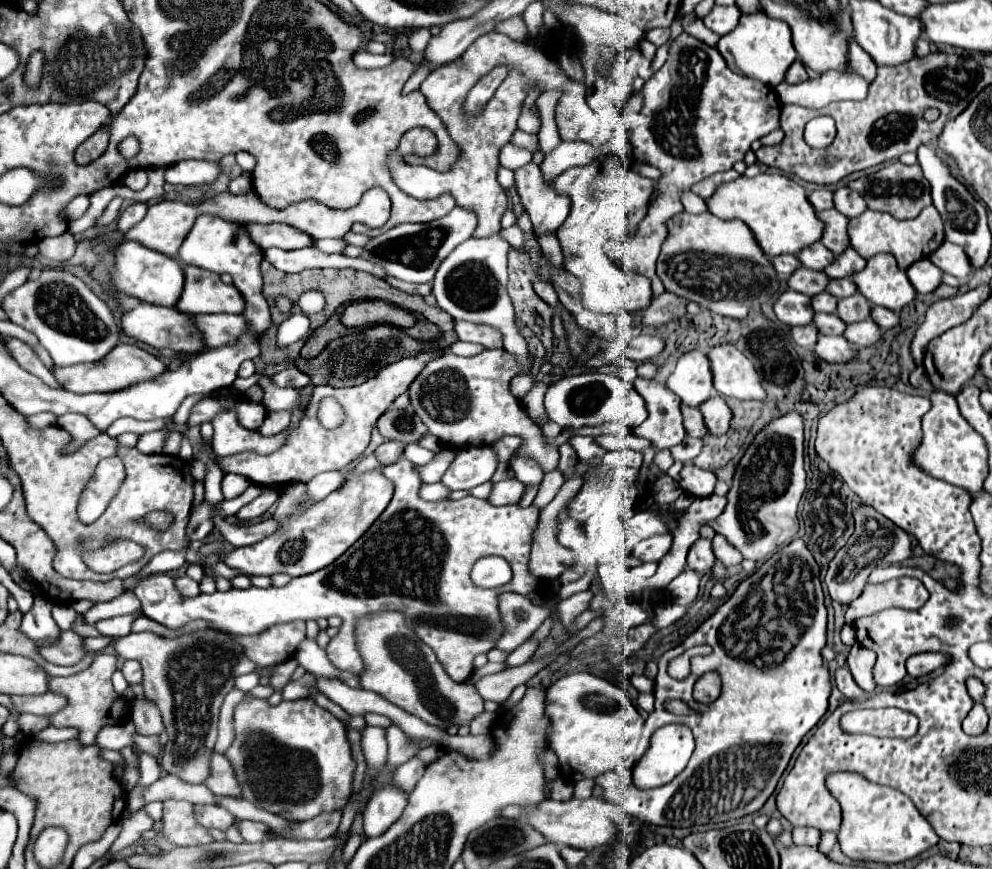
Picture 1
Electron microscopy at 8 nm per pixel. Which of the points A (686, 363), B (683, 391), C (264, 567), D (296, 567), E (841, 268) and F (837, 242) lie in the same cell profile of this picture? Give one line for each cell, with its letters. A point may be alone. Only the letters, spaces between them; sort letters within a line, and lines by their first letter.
A B
C D
E
F

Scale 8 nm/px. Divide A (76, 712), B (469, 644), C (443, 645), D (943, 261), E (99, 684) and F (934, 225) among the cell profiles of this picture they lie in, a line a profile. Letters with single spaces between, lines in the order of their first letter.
A E
B C
D
F

